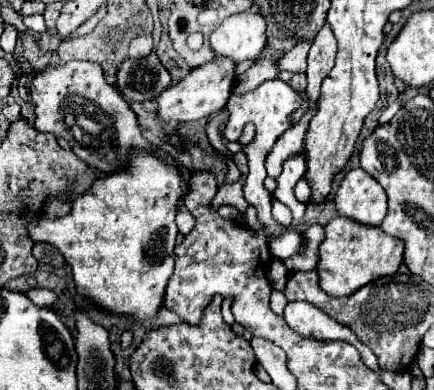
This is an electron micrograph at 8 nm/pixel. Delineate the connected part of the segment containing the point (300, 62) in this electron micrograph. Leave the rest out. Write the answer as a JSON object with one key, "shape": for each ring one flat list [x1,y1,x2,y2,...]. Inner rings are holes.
{"shape":[[300,41,300,45,294,45,284,59,278,63,278,67,284,71,306,71,306,55,312,47,312,41]]}

